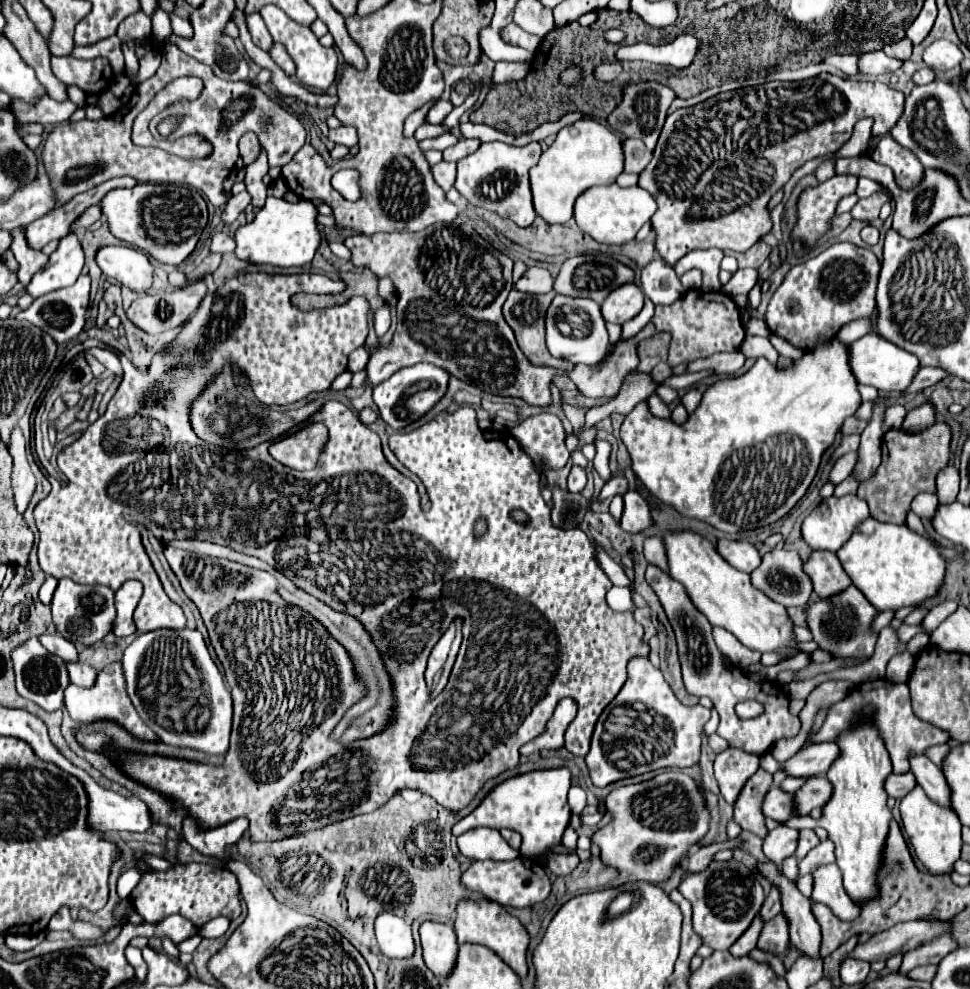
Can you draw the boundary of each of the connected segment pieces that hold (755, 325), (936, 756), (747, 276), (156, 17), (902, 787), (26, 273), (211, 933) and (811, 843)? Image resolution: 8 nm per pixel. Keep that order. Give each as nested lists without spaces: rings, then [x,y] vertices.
[[[750,319],[744,329],[746,329],[746,335],[760,335],[760,337],[768,337],[770,335],[766,323],[760,321],[760,319]]]
[[[934,745],[934,747],[930,747],[930,749],[926,749],[924,751],[924,755],[932,761],[932,763],[936,763],[938,767],[940,767],[940,763],[944,761],[944,755],[948,753],[948,745]]]
[[[738,269],[738,273],[732,275],[732,279],[724,285],[724,293],[730,297],[736,295],[748,295],[750,289],[756,285],[758,281],[758,271],[756,269]]]
[[[156,5],[156,11],[152,13],[152,35],[156,35],[154,39],[164,39],[168,33],[172,33],[168,13],[162,11],[160,5]]]
[[[902,773],[902,775],[888,775],[888,779],[884,781],[884,789],[890,797],[894,797],[896,801],[900,801],[912,787],[916,785],[916,779],[912,773]]]
[[[22,227],[12,231],[12,237],[14,237],[12,253],[14,253],[14,257],[16,257],[18,265],[20,265],[20,269],[18,269],[18,281],[26,289],[30,279],[34,277],[34,273],[40,271],[48,263],[48,257],[42,251],[32,251],[28,247],[28,243],[24,243],[24,229]]]
[[[216,917],[216,919],[212,919],[212,921],[208,921],[204,927],[200,927],[202,929],[202,937],[210,937],[210,939],[214,939],[214,937],[222,937],[224,933],[226,933],[226,929],[228,929],[228,919],[225,917]]]
[[[801,829],[798,839],[798,851],[796,851],[796,857],[798,859],[804,859],[804,855],[816,847],[816,843],[820,843],[820,839],[815,832],[808,832],[808,830]]]

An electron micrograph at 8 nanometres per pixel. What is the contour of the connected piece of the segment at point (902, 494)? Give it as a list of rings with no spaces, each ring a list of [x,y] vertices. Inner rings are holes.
[[[937,422],[922,433],[888,431],[884,435],[884,459],[878,471],[878,485],[858,487],[858,495],[868,501],[870,515],[880,521],[906,523],[910,501],[922,491],[936,491],[936,475],[948,463],[950,441],[951,429],[944,422]]]

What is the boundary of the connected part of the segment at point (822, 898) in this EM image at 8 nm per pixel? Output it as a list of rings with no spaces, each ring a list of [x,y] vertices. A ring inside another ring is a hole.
[[[822,865],[814,873],[814,889],[810,899],[828,905],[836,917],[842,921],[852,921],[856,919],[856,913],[860,909],[854,905],[852,899],[848,899],[844,887],[842,887],[842,875],[836,865]]]

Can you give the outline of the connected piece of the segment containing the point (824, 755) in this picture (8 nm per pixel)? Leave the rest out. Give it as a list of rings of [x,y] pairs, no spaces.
[[[816,743],[802,747],[794,757],[780,763],[770,753],[760,755],[760,767],[768,773],[784,771],[788,777],[812,777],[828,771],[830,763],[834,763],[838,755],[838,747],[834,743]]]

